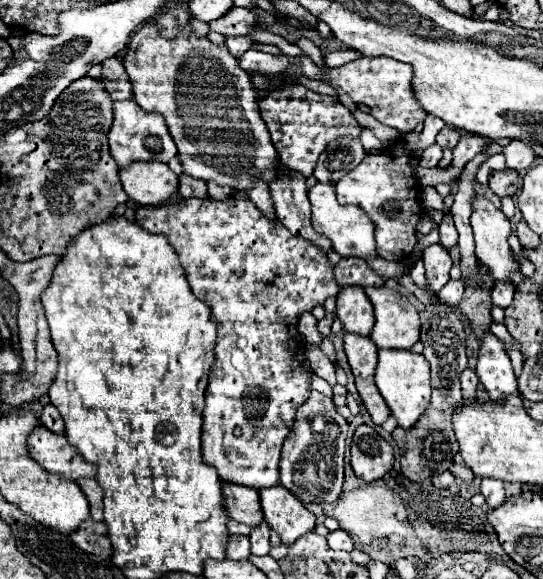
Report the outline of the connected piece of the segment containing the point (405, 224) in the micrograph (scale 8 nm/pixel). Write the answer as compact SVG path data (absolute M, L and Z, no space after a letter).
M428 116L424 122L422 134L410 132L402 138L398 144L396 154L366 154L366 158L352 170L348 172L338 184L336 184L336 194L340 204L354 204L360 206L370 220L376 226L376 254L386 260L400 262L408 258L418 242L416 238L416 224L422 218L422 206L418 202L418 184L414 170L418 166L418 160L414 158L416 150L428 148L434 144L436 134L444 128L444 122L436 116Z

